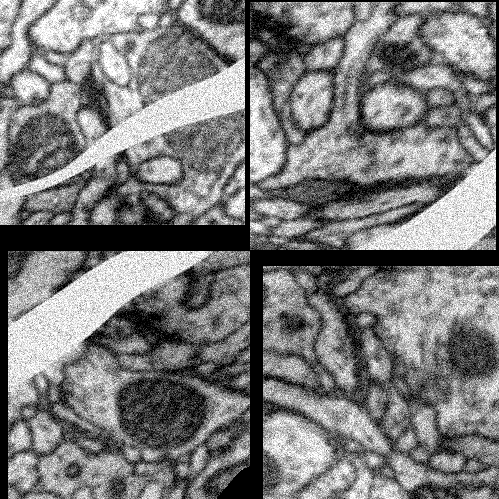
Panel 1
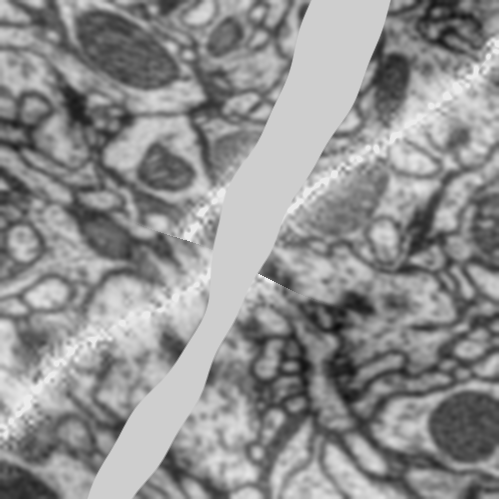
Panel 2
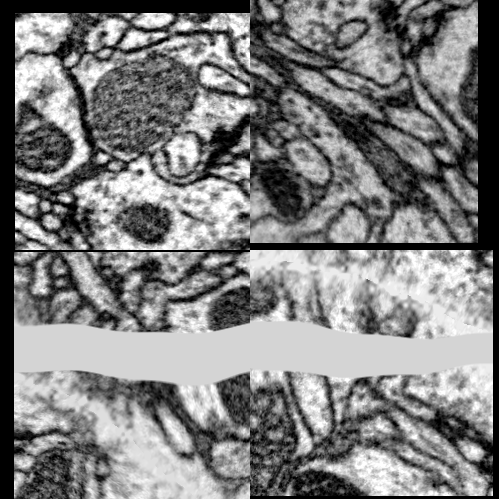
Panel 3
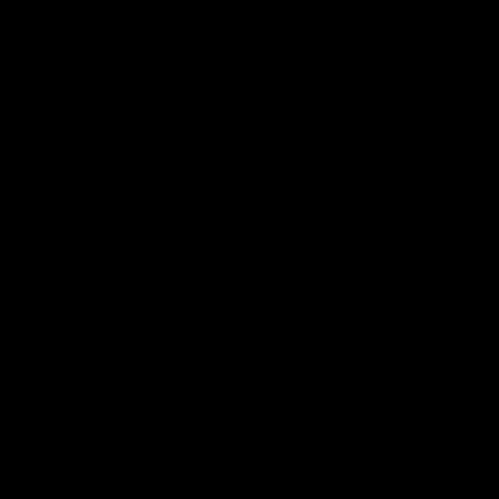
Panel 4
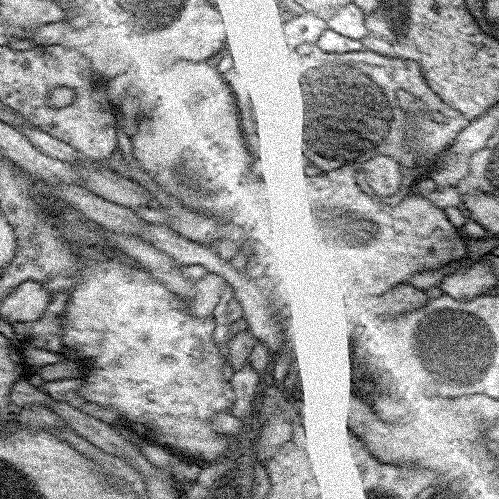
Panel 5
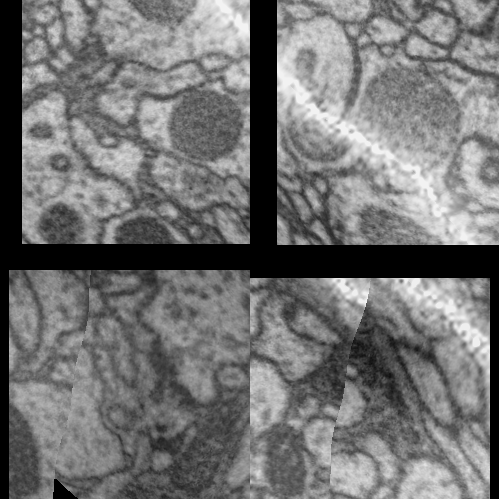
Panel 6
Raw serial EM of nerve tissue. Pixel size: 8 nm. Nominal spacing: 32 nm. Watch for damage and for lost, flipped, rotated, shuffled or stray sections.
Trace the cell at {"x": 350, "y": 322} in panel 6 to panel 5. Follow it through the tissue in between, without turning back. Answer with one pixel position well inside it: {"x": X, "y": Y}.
{"x": 14, "y": 146}

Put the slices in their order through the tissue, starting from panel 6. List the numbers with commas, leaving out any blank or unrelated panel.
6, 5, 3, 2, 1

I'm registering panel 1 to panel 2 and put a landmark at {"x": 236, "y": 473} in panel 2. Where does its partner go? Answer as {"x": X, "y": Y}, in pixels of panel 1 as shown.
{"x": 378, "y": 290}

